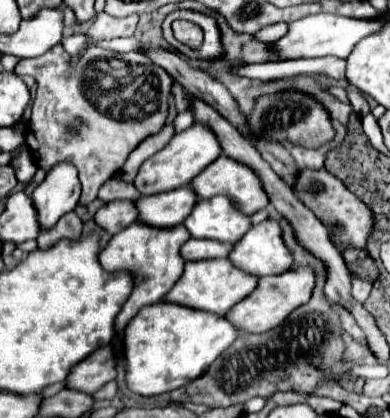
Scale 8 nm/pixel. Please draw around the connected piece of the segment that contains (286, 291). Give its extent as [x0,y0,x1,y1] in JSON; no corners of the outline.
[226,268,314,334]

